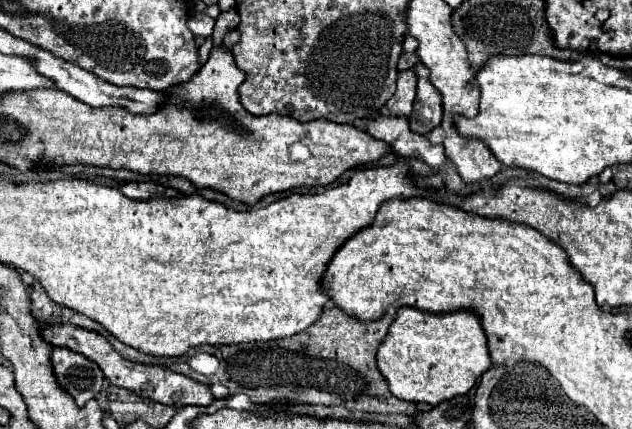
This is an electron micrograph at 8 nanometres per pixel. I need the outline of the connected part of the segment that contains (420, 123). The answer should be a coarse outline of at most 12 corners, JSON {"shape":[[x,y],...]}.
{"shape":[[424,64],[414,68],[418,94],[410,116],[416,134],[442,122],[442,96]]}

